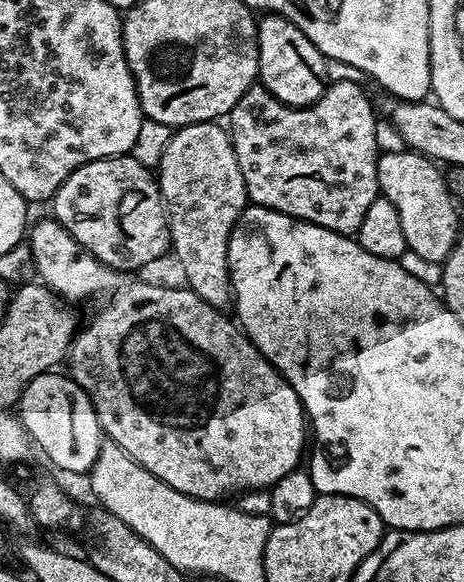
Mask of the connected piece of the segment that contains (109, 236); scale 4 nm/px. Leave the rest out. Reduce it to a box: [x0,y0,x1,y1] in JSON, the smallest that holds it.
[51,155,171,271]

